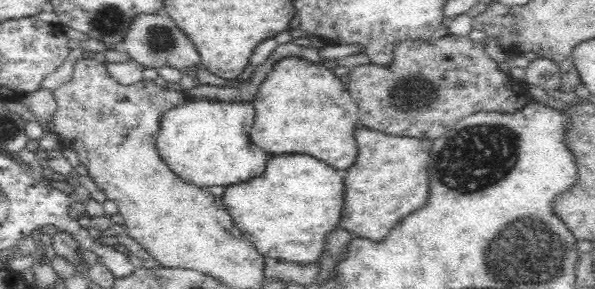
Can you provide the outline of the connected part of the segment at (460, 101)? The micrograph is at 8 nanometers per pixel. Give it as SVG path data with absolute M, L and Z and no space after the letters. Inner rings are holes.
M452 34L434 42L406 41L395 47L395 61L390 68L373 64L352 65L345 88L357 104L358 125L394 136L436 140L469 114L480 111L513 113L524 108L532 99L527 85L506 74L486 53L484 43L485 39L472 41L469 37Z

